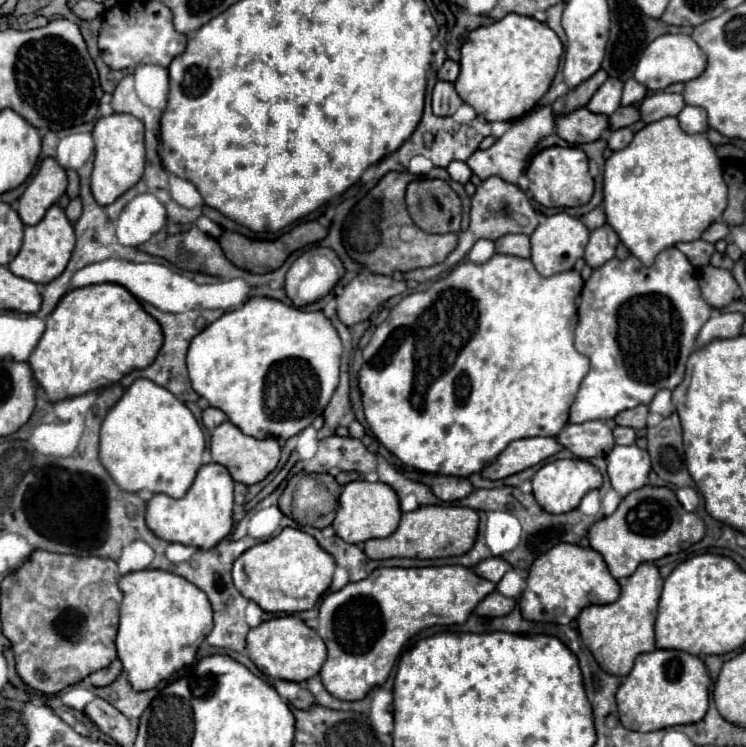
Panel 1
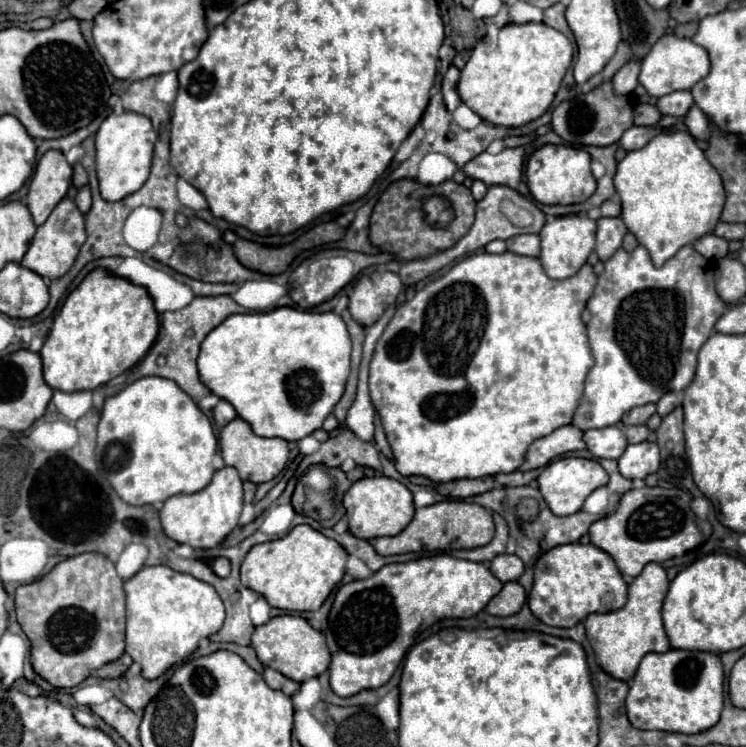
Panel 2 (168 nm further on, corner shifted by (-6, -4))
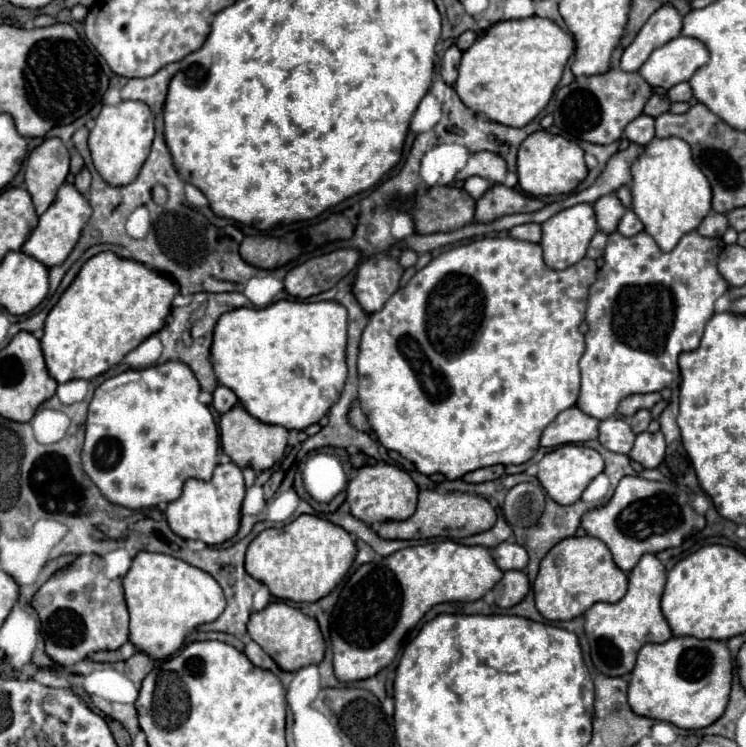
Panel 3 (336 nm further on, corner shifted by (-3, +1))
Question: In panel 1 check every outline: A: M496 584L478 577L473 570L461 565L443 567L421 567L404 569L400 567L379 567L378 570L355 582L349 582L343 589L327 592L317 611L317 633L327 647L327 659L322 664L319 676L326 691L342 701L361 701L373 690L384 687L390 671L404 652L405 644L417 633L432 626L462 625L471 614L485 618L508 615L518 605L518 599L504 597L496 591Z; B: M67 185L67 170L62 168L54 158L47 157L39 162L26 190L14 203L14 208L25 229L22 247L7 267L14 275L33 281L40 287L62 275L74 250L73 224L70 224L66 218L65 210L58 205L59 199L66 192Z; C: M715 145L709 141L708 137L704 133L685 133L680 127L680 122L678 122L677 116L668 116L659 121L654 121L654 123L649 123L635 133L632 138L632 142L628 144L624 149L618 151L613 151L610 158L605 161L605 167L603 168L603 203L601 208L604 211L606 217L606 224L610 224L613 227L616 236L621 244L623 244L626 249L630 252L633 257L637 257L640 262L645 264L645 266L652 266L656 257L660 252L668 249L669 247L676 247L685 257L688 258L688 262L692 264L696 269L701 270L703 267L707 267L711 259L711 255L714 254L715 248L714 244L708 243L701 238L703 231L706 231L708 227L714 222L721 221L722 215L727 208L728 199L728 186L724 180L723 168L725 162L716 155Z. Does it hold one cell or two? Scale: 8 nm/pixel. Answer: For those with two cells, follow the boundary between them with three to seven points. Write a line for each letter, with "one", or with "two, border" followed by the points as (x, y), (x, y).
A: two, border (494, 591), (490, 592), (474, 608), (474, 612)
B: two, border (57, 204), (54, 204), (35, 224), (25, 226)
C: two, border (700, 238), (676, 242), (672, 246)

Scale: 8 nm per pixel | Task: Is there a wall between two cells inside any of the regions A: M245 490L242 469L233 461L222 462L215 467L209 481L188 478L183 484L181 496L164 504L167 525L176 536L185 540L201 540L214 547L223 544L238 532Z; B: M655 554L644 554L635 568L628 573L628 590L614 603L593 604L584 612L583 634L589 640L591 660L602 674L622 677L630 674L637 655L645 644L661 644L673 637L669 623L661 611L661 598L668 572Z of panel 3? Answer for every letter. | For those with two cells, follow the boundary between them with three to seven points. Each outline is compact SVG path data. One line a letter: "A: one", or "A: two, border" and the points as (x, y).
A: one
B: one

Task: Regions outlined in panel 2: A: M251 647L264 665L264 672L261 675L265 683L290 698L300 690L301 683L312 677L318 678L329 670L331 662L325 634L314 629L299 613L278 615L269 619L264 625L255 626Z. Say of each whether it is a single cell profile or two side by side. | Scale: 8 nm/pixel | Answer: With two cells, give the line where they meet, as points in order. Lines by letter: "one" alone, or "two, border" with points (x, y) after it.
A: two, border (264, 666), (270, 666), (300, 683)

